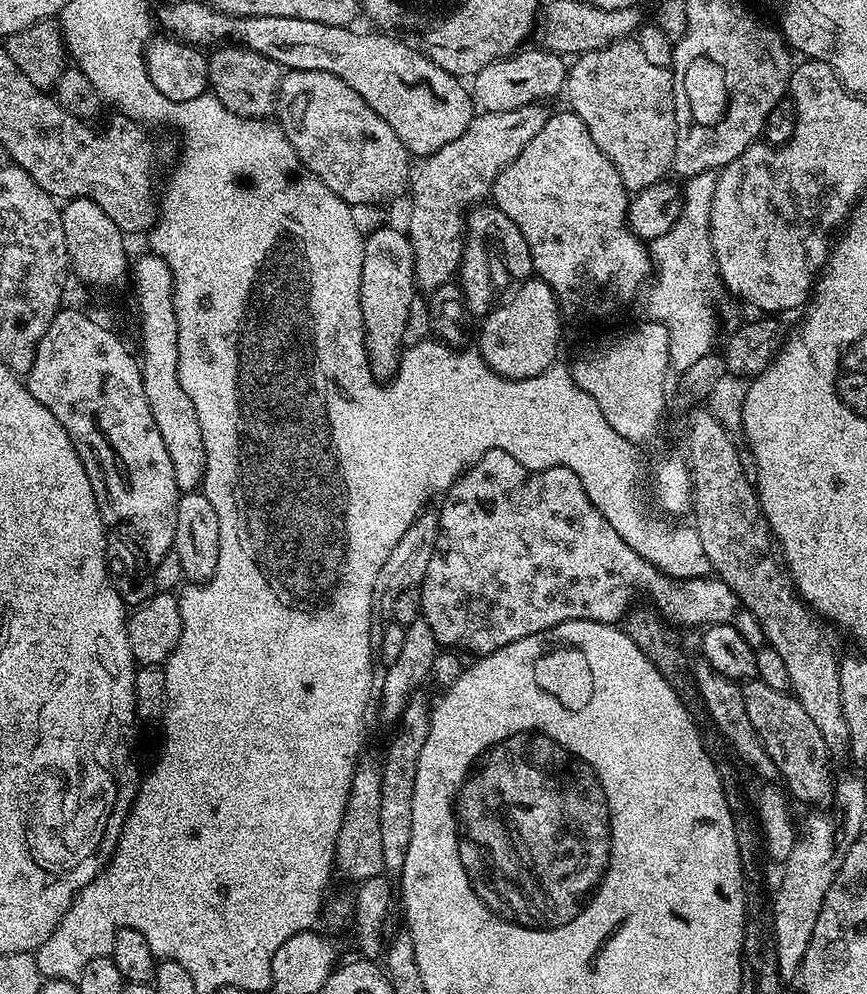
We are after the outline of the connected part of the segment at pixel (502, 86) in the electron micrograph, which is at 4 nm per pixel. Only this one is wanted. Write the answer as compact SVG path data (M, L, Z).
M535 46L529 52L517 51L511 56L490 62L482 66L470 80L470 95L477 109L485 112L514 110L518 106L543 101L543 96L561 95L566 84L566 64L555 52Z

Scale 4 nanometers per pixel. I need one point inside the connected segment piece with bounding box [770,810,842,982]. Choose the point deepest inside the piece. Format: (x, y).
(809, 870)

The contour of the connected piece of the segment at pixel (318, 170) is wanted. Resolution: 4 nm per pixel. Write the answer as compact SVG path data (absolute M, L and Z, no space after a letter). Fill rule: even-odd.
M322 70L285 71L276 92L274 116L300 163L348 205L380 204L405 195L410 184L408 148L342 78Z

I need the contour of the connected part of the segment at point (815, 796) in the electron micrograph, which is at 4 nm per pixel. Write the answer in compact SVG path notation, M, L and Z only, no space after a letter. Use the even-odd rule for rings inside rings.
M758 678L743 685L746 714L750 714L750 723L758 730L770 762L774 762L779 779L784 779L788 787L787 795L801 800L808 806L820 806L823 800L831 801L834 796L834 775L828 769L830 753L818 732L814 721L806 714L794 695L766 686Z

